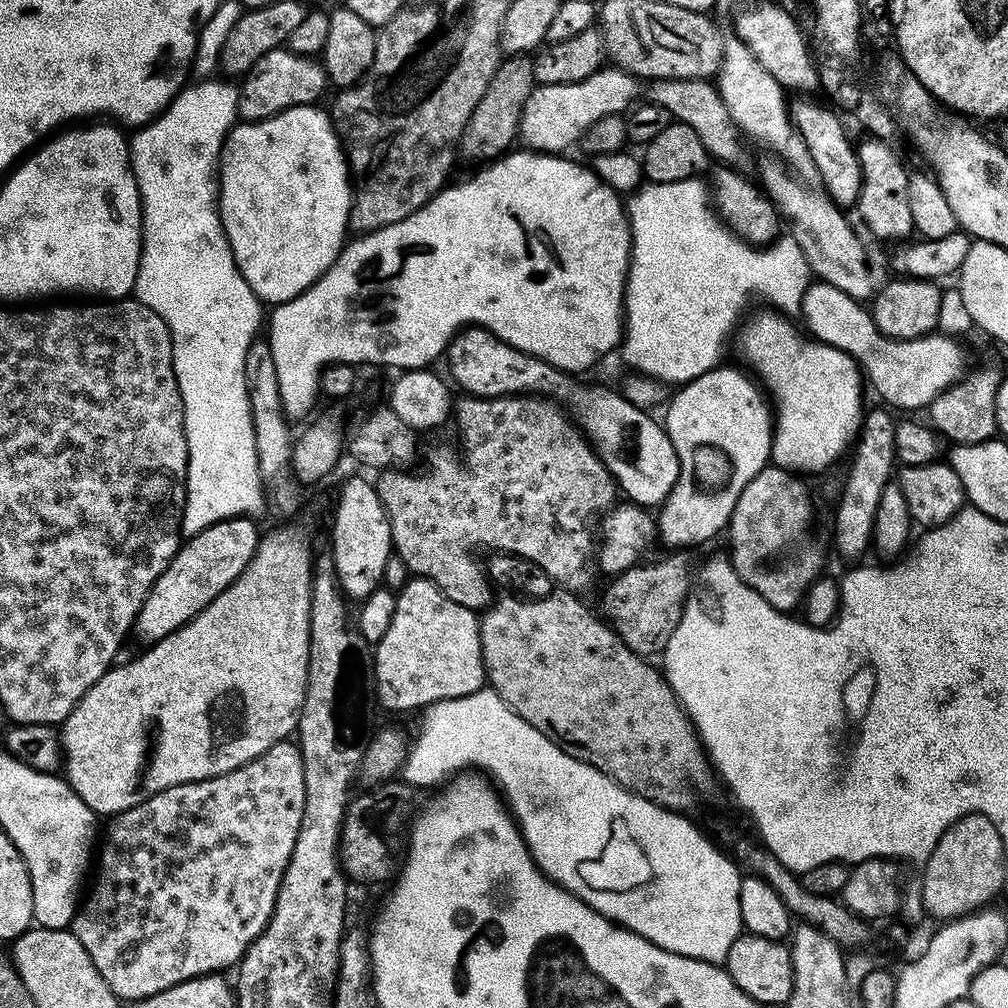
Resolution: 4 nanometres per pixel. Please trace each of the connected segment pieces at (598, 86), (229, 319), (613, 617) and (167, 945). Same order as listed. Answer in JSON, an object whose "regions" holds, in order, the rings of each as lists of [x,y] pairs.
{"regions":[[[[615,66],[601,67],[599,72],[595,72],[589,80],[582,82],[543,84],[533,89],[530,98],[523,110],[523,118],[520,120],[520,138],[531,151],[545,154],[562,154],[569,151],[572,143],[579,141],[604,116],[618,116],[629,111],[632,99],[636,95],[641,95],[642,88],[639,88],[637,77],[629,72]]],[[[204,80],[201,84],[189,83],[181,87],[167,110],[150,123],[137,127],[133,131],[136,133],[130,136],[132,169],[140,188],[140,208],[144,211],[134,296],[166,322],[168,333],[172,335],[172,365],[184,407],[184,433],[188,443],[188,493],[180,523],[185,537],[198,534],[220,520],[251,513],[251,508],[260,500],[262,487],[244,377],[248,348],[257,339],[256,331],[262,328],[262,301],[240,273],[224,232],[224,221],[220,218],[220,153],[224,151],[224,139],[237,123],[241,91],[237,85],[224,80]]],[[[672,550],[661,560],[656,560],[653,564],[637,563],[635,566],[627,568],[625,572],[619,573],[616,580],[604,592],[604,612],[607,623],[611,625],[622,643],[634,653],[638,653],[645,658],[652,657],[652,654],[663,653],[668,644],[670,634],[678,626],[678,622],[684,613],[684,604],[688,601],[688,589],[692,587],[694,579],[693,565],[688,565],[685,553],[680,550]]],[[[287,739],[279,740],[274,746],[270,746],[270,750],[266,750],[266,754],[238,766],[238,770],[230,770],[226,774],[218,774],[214,778],[206,778],[198,782],[170,786],[130,810],[117,812],[107,821],[108,833],[104,836],[104,845],[101,848],[99,845],[98,859],[94,864],[96,881],[93,882],[89,892],[87,889],[82,903],[77,907],[70,931],[78,938],[78,942],[82,942],[82,946],[86,946],[86,954],[90,954],[90,962],[94,962],[98,974],[102,974],[106,986],[110,986],[117,1001],[145,1000],[154,994],[162,994],[162,990],[170,990],[170,986],[178,986],[182,982],[193,980],[195,976],[220,974],[225,971],[223,968],[231,969],[239,965],[244,951],[252,945],[254,938],[258,938],[258,934],[262,934],[268,919],[272,917],[282,874],[294,854],[294,842],[298,842],[303,809],[302,758],[299,747],[291,739]]]]}

